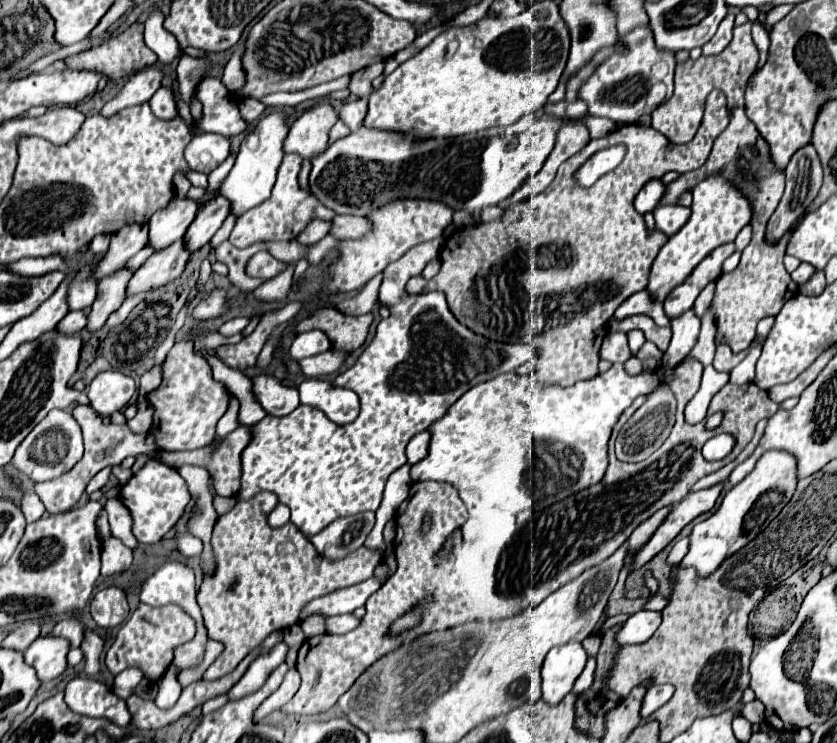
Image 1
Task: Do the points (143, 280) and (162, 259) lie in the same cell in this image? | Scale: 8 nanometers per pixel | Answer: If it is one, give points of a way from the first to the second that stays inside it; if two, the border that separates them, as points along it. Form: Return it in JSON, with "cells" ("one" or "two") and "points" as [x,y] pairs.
{"cells":"one","points":[[154,268]]}

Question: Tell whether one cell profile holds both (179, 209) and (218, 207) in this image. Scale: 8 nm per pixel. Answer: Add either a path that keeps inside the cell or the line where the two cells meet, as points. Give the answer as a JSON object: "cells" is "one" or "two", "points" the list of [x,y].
{"cells":"two","points":[[184,239],[186,231],[197,217],[200,209],[208,201],[220,195]]}

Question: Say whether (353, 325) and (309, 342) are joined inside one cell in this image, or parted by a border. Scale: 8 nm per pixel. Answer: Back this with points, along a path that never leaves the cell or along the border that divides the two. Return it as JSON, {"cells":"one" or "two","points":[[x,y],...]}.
{"cells":"two","points":[[295,337],[297,337],[300,333],[305,333],[314,329],[319,329],[322,330],[329,337],[332,349]]}

